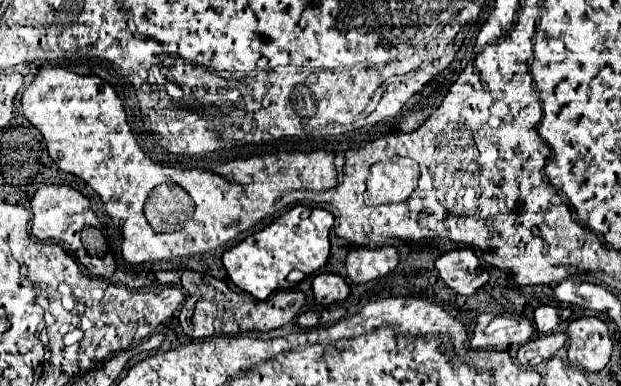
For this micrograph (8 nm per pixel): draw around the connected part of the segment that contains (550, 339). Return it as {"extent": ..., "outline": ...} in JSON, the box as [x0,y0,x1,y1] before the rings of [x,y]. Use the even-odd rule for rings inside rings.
{"extent":[527,333,567,359],"outline":[[[564,333],[538,335],[536,339],[529,341],[527,345],[528,347],[538,347],[536,357],[550,359],[555,355],[556,351],[564,346],[566,339],[567,335]]]}

